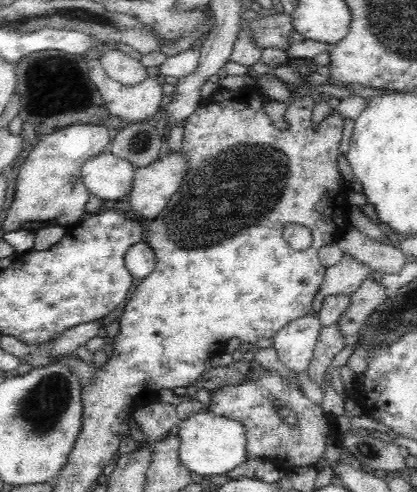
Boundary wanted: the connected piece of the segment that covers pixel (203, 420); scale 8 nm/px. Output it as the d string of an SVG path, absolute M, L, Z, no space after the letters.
M200 411L181 420L179 428L180 446L179 458L181 463L191 472L200 476L212 476L212 474L226 474L234 470L242 462L249 458L246 454L246 429L241 422L224 418L212 411Z

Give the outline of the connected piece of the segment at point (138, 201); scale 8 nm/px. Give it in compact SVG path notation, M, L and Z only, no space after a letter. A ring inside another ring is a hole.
M182 151L168 153L148 166L137 168L129 191L130 208L142 220L158 217L180 188L186 170L188 163Z

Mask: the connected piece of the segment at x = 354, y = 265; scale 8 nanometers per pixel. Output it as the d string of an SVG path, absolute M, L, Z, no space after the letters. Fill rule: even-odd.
M343 254L338 265L332 266L325 271L322 285L320 285L317 294L313 298L312 310L318 312L324 298L332 294L349 296L365 279L370 278L371 272L371 269L362 262L358 262L352 256Z

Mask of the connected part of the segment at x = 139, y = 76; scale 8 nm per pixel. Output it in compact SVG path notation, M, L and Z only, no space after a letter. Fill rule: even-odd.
M119 49L104 51L98 61L112 80L125 85L134 86L134 84L144 82L144 79L149 78L146 67L139 60Z

